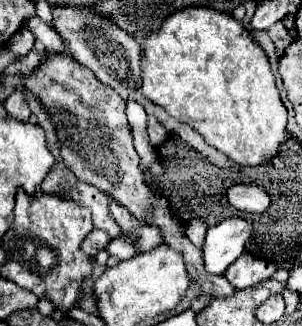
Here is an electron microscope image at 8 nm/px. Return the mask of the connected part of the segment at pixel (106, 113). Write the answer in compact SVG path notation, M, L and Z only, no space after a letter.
M44 53L42 63L28 75L22 77L22 87L26 93L36 97L56 129L60 155L64 163L74 171L80 181L98 187L102 193L124 205L134 217L146 225L154 225L162 233L162 243L182 253L188 275L202 295L228 297L234 287L226 277L208 275L204 269L201 249L196 249L184 235L182 225L172 217L168 201L158 197L148 185L144 185L144 173L140 169L140 157L132 145L132 133L126 121L126 101L94 79L92 71L76 63L68 53Z

